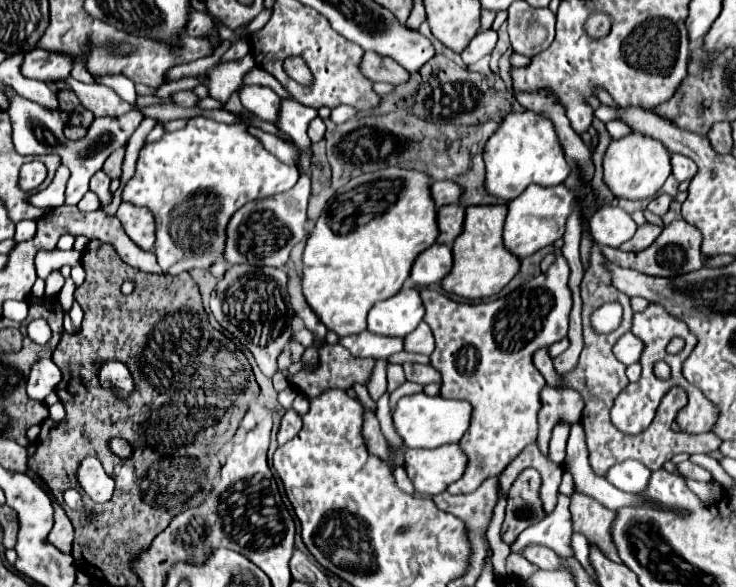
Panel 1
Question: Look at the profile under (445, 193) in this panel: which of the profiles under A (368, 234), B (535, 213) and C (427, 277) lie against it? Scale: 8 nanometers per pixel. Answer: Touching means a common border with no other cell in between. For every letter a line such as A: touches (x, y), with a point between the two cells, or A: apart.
A: touches (431, 196)
B: apart
C: apart

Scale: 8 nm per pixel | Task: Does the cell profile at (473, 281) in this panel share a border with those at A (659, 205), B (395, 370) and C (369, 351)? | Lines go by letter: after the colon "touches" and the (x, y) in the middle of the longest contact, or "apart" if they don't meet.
A: apart
B: apart
C: apart

